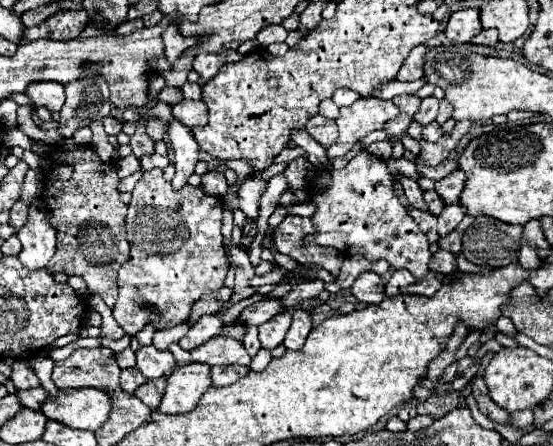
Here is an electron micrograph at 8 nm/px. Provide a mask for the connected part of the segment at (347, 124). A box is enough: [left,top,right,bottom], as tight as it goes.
[327,97,399,159]

